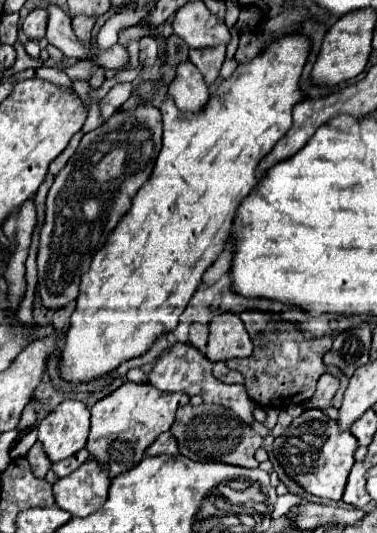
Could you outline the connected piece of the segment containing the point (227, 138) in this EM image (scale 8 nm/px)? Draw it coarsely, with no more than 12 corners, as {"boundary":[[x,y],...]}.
{"boundary":[[273,41],[163,149],[81,277],[61,375],[143,355],[303,99]]}

